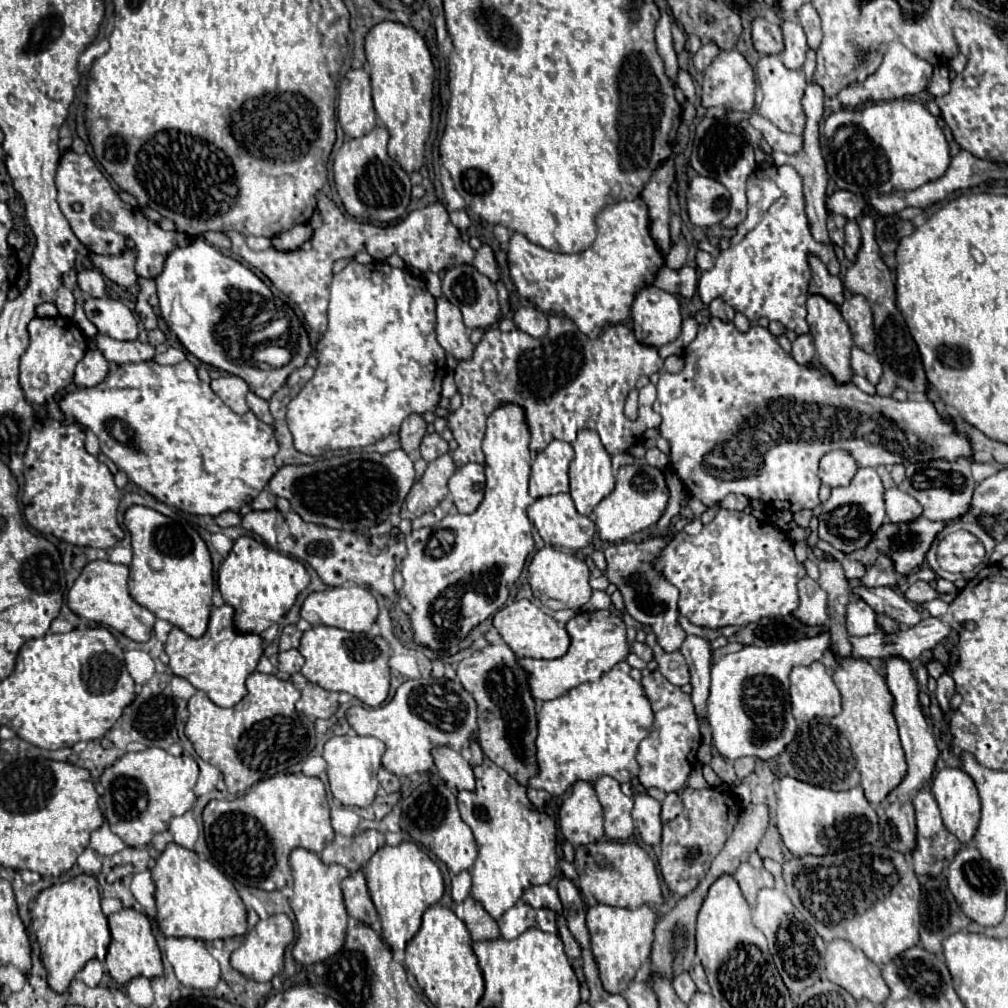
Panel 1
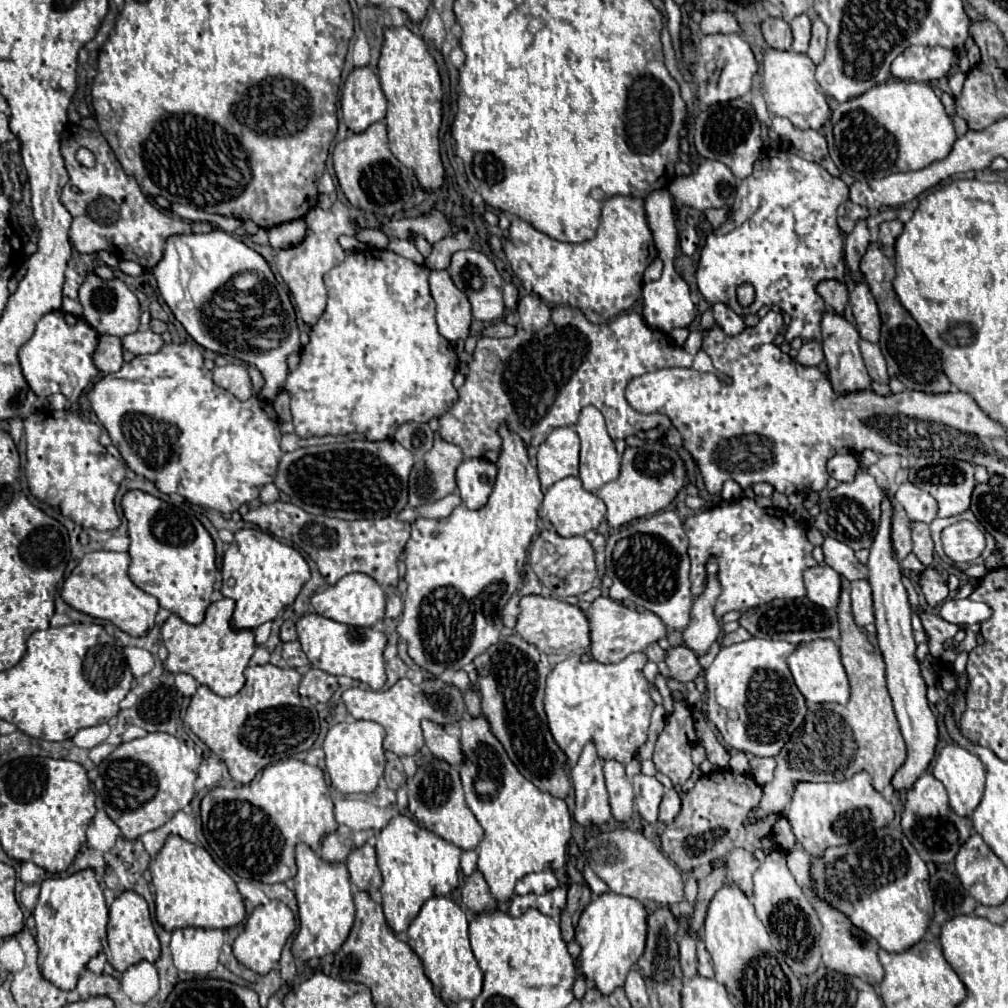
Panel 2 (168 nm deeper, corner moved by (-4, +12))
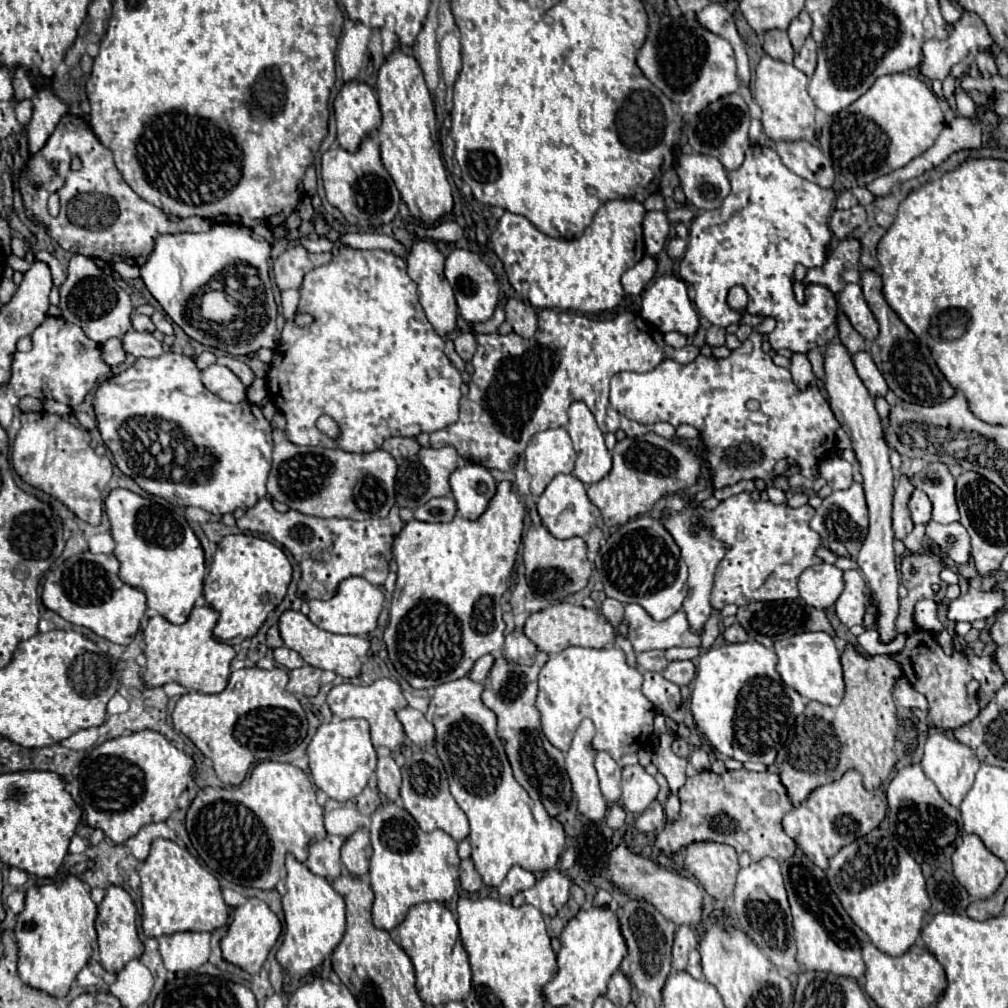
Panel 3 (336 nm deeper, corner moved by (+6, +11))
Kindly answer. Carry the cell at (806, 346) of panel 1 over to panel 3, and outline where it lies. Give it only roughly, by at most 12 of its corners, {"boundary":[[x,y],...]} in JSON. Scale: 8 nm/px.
{"boundary":[[805,354],[791,356],[791,376],[799,388],[811,384],[813,370]]}

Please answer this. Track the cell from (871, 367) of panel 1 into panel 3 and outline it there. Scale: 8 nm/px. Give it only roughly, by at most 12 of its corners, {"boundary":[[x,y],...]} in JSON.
{"boundary":[[869,352],[853,356],[855,370],[871,396],[885,396],[887,384]]}

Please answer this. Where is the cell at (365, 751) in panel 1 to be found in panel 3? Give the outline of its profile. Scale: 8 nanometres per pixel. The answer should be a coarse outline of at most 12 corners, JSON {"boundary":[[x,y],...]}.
{"boundary":[[367,720],[321,724],[307,748],[315,786],[361,794],[377,765]]}

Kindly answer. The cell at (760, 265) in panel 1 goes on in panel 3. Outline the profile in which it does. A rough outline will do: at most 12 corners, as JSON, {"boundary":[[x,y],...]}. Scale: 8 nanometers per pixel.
{"boundary":[[751,146],[699,214],[679,268],[707,322],[725,294],[773,316],[773,350],[837,338],[835,294],[807,284],[831,244],[835,190]]}

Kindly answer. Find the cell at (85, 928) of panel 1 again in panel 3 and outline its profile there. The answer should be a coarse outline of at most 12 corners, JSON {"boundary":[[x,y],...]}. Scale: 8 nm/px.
{"boundary":[[77,876],[31,886],[19,976],[67,996],[91,958],[97,906]]}

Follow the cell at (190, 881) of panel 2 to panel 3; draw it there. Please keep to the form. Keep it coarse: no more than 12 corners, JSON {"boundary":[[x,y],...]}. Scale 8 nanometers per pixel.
{"boundary":[[157,838],[139,866],[143,932],[227,924],[221,886]]}

